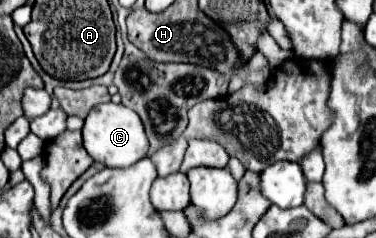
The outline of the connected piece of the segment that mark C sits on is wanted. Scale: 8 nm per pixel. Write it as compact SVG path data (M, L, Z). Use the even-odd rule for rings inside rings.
M101 104L95 106L85 118L83 126L83 146L95 162L105 164L107 168L127 168L147 156L149 140L143 130L141 118L123 104Z

